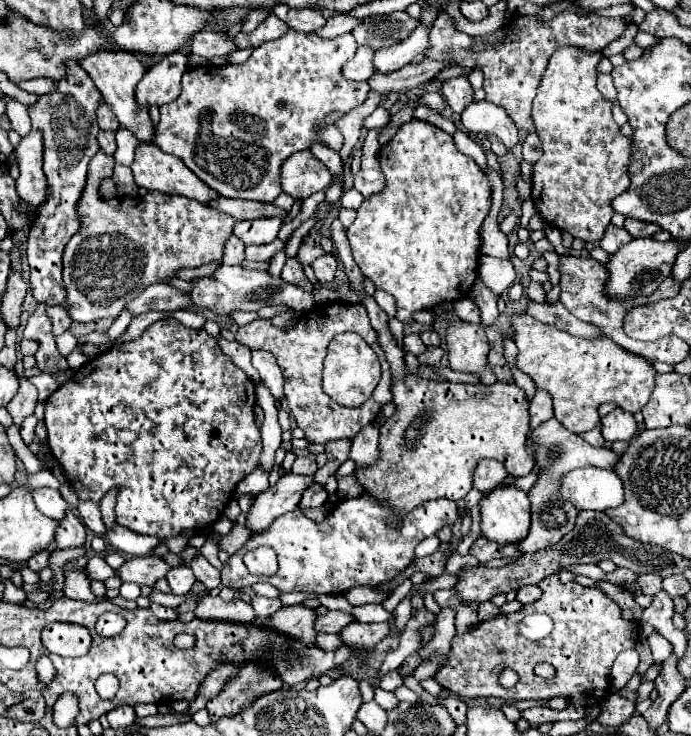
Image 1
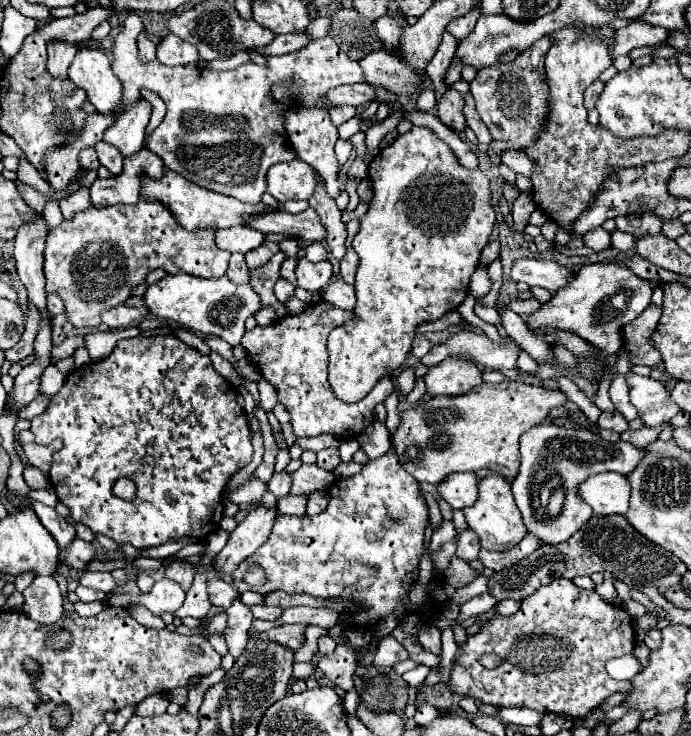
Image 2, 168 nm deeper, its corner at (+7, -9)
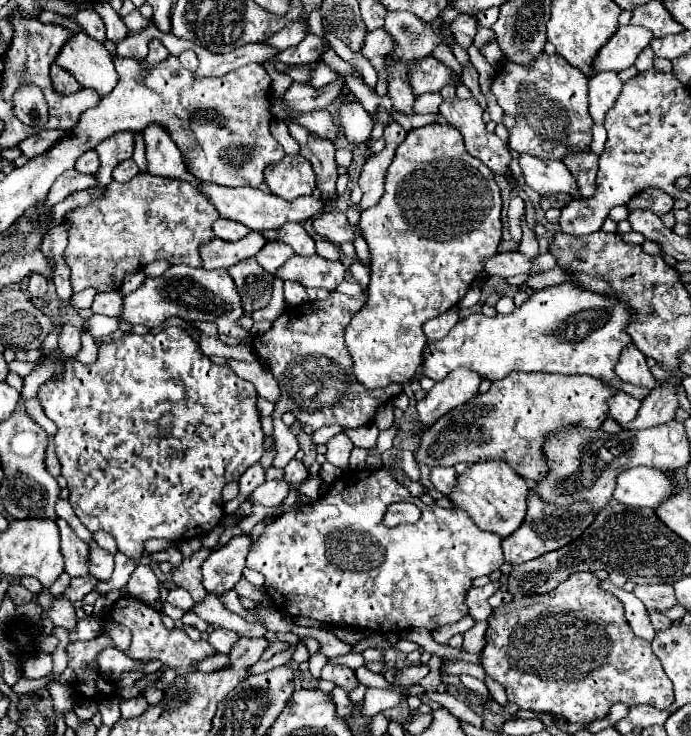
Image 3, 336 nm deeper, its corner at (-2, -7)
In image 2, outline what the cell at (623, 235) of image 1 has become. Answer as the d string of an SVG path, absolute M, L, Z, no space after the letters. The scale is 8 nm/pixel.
M596 228L594 232L588 232L582 240L584 240L584 246L588 246L596 252L610 248L610 234L604 228Z

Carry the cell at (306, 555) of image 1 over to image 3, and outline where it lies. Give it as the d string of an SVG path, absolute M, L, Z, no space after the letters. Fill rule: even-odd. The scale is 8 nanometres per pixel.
M397 460L379 470L347 470L333 482L325 496L317 498L313 508L297 508L281 514L253 542L253 548L247 554L247 568L265 576L265 592L271 598L273 608L289 616L323 620L329 626L351 626L375 632L401 632L409 628L437 630L467 616L463 600L471 588L471 580L491 574L503 564L501 538L487 532L485 540L485 532L479 530L461 508L445 510L425 506L421 498L413 496L409 488L397 480L391 468L401 470ZM395 502L417 504L423 512L421 520L417 524L385 528L383 514L387 506Z

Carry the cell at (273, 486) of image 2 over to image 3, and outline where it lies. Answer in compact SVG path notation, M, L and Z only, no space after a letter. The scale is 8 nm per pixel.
M281 478L281 480L271 480L261 484L253 494L251 494L251 502L253 504L263 504L263 506L279 506L289 494L289 484Z

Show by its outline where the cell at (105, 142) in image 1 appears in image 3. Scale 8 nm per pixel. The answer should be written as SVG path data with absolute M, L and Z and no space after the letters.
M91 150L91 152L85 152L85 156L81 156L81 158L77 160L75 170L83 172L83 174L95 174L95 172L99 170L99 166L101 166L99 156L97 156L95 150Z

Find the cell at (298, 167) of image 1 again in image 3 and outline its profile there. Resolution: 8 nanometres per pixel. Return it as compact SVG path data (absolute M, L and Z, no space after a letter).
M299 154L283 156L281 162L265 168L265 184L275 196L281 196L285 200L311 196L315 190L313 168Z

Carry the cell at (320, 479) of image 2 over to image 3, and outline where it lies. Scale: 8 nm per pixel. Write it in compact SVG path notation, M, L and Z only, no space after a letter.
M291 460L287 466L285 466L285 480L289 484L301 484L305 482L309 476L309 470L303 462L297 462L297 460Z

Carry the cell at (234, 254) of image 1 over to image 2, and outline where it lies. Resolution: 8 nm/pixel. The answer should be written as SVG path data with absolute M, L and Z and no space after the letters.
M232 254L230 258L230 266L226 276L234 282L234 284L250 284L250 268L246 266L244 254Z

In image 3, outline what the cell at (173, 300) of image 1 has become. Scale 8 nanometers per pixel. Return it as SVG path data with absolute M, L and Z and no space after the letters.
M121 292L97 294L91 310L95 314L105 314L105 316L111 316L111 318L119 318L121 310L123 310L123 294Z

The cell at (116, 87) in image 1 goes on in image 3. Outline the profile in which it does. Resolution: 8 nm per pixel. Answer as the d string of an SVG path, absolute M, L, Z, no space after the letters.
M79 32L61 48L55 62L69 70L83 88L87 86L97 90L99 96L107 96L117 86L117 72L111 58L103 42Z

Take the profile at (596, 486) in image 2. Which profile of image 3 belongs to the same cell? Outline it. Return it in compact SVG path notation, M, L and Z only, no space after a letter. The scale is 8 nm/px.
M645 466L623 470L617 476L613 500L623 506L649 506L655 508L673 494L671 478L665 472L649 470Z

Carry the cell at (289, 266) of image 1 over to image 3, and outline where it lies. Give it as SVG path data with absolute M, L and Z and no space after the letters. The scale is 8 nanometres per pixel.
M285 282L285 300L299 306L301 302L309 302L309 296L307 296L307 290L305 286L301 286L299 282Z

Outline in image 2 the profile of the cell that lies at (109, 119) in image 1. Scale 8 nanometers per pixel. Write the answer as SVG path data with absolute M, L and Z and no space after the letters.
M98 142L94 146L94 150L96 150L98 158L100 158L100 164L104 168L108 168L112 172L112 176L118 176L122 172L122 160L124 160L124 156L114 146L110 146L106 142Z

